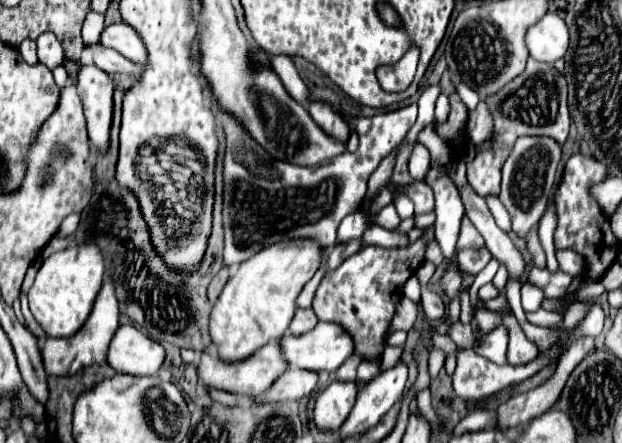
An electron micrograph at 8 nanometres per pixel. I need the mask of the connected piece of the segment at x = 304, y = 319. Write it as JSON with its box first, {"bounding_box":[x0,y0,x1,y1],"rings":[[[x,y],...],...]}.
{"bounding_box":[290,308,318,334],"rings":[[[296,308],[296,314],[290,322],[290,334],[306,334],[316,324],[318,324],[318,320],[316,320],[316,314],[312,308]]]}

